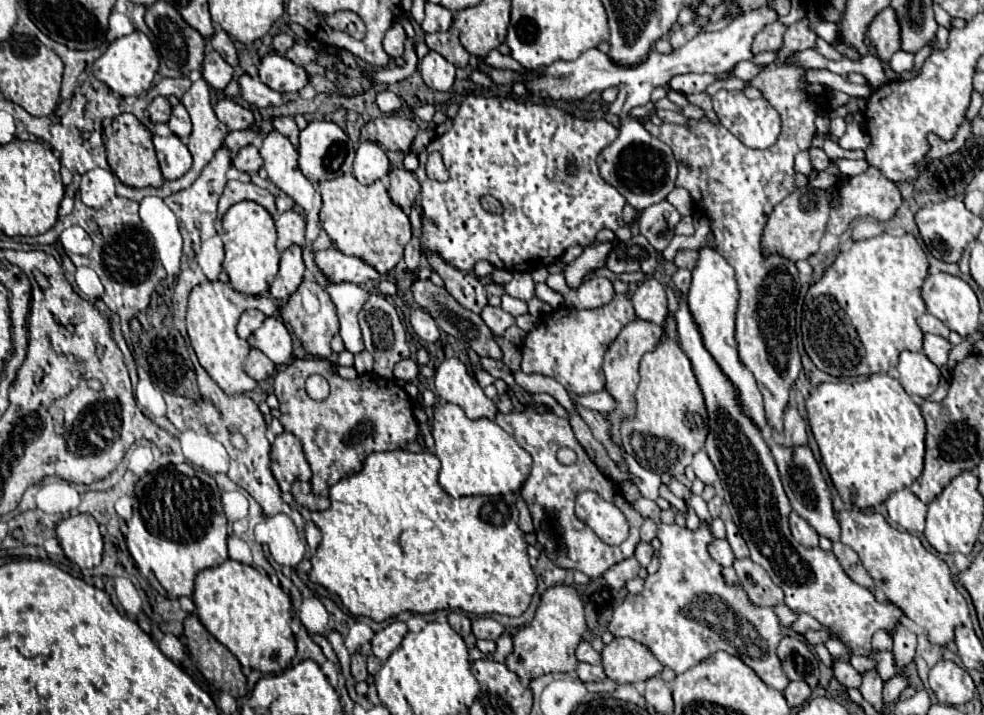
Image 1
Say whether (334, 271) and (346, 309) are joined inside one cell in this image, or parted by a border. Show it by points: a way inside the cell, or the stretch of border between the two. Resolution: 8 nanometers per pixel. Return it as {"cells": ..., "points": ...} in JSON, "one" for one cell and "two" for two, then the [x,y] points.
{"cells":"two","points":[[314,254],[314,261],[316,262],[317,268],[321,271],[321,274],[324,275],[325,280],[327,282],[350,282],[365,287]]}

